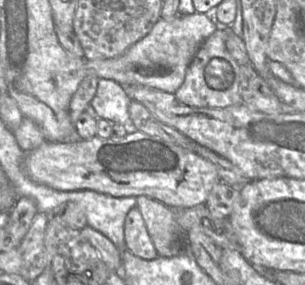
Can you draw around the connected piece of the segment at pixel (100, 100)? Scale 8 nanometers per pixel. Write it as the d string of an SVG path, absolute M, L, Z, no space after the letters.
M99 79L96 94L89 106L95 110L99 119L121 125L127 130L134 127L129 114L131 100L126 89L119 83Z

